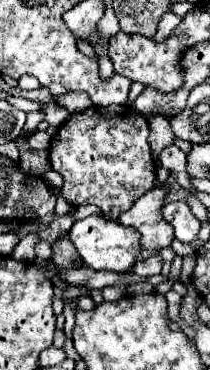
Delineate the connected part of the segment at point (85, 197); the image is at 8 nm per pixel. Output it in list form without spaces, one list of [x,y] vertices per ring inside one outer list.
[[[128,105],[90,107],[70,115],[50,145],[50,163],[64,177],[62,195],[72,207],[96,205],[106,219],[118,219],[156,183],[156,165],[148,143],[148,121]]]

